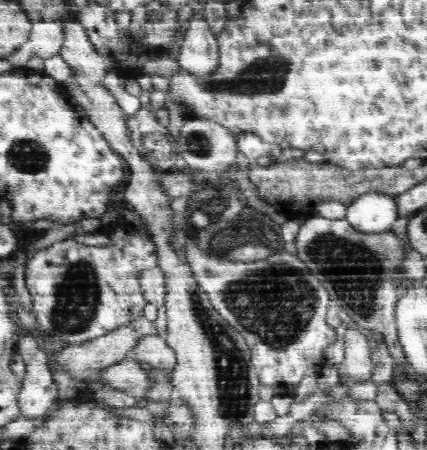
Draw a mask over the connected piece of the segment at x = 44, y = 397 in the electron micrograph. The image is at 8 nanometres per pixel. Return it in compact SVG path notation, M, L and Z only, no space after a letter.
M26 335L19 340L16 351L21 355L26 369L17 397L21 415L33 419L43 418L58 394L48 365L48 355L39 349L33 337Z

